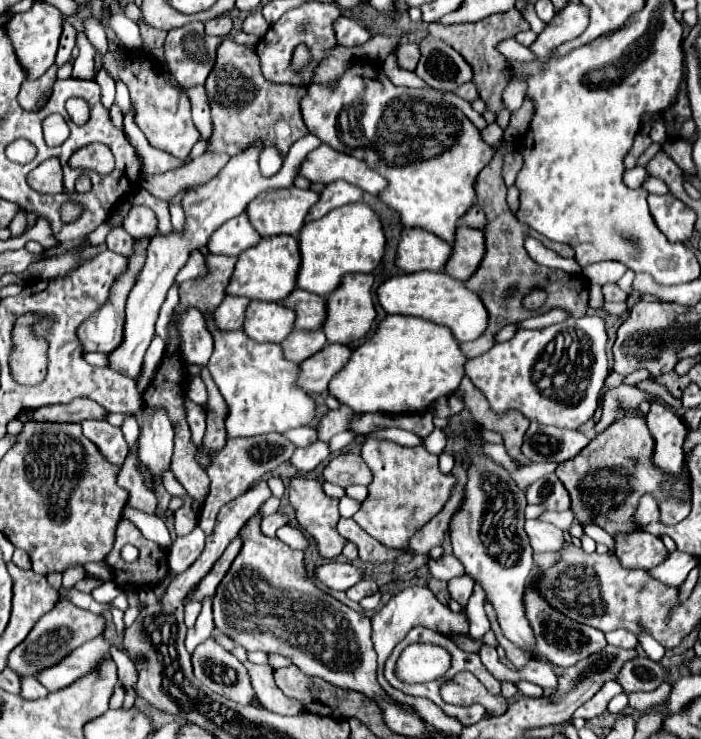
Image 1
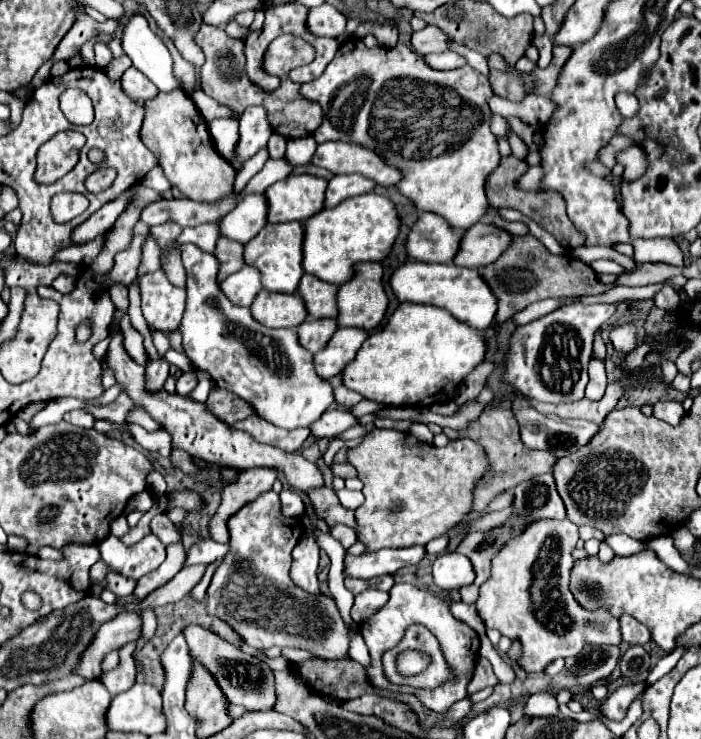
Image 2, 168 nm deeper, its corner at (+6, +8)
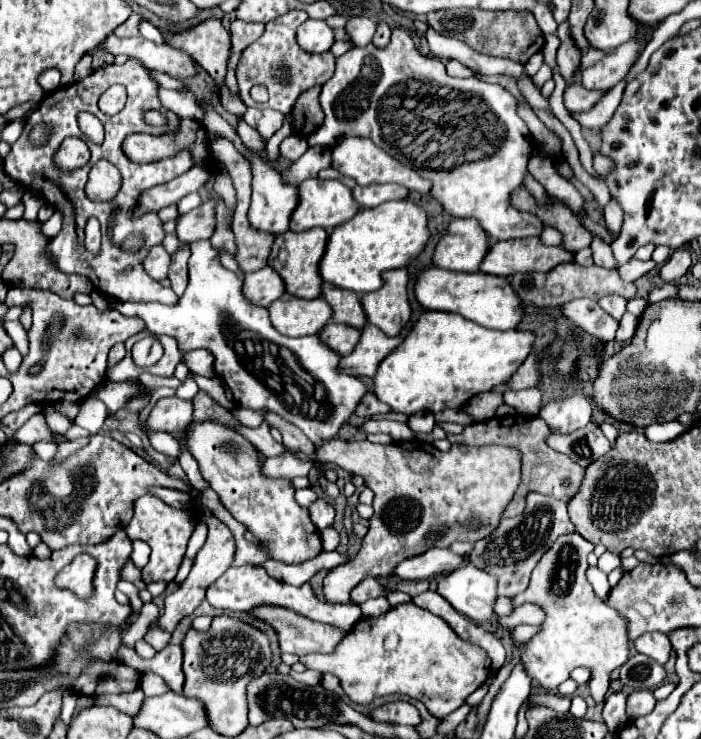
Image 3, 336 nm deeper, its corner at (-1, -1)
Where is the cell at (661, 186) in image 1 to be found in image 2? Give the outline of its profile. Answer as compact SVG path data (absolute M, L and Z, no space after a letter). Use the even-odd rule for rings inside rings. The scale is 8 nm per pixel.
M630 146L616 154L616 162L624 166L624 178L636 180L646 170L646 156L638 146Z

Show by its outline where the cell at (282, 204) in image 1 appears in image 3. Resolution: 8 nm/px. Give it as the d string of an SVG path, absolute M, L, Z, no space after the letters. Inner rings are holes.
M305 179L299 185L299 203L291 215L289 229L291 231L307 231L313 227L331 229L345 221L349 221L359 211L359 205L351 199L351 189L347 189L339 181L321 181L321 179Z

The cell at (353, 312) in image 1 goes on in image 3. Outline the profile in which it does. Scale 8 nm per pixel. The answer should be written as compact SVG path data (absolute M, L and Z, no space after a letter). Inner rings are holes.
M407 269L385 271L383 287L363 295L361 305L367 315L367 323L379 327L385 335L395 337L411 317L411 307L405 295Z

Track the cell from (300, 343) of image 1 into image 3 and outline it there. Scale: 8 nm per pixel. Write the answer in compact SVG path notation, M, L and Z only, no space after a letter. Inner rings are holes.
M327 323L321 331L319 331L319 339L327 345L333 347L335 353L339 355L349 355L355 347L355 343L359 341L359 329L355 327L347 327L347 325L339 325L339 323Z

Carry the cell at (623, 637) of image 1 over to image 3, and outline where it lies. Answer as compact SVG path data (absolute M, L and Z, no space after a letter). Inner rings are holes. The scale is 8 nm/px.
M645 633L641 637L637 637L633 641L635 649L655 661L659 661L661 665L667 663L669 659L669 651L671 651L671 643L669 643L669 637L663 635L663 633Z

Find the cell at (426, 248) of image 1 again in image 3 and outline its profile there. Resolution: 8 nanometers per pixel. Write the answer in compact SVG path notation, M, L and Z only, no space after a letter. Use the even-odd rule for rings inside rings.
M453 219L451 225L447 227L447 231L439 237L439 241L435 245L433 265L441 267L441 269L451 269L451 271L463 271L463 273L479 271L479 263L483 261L489 245L491 245L491 241L489 241L487 233L479 227L479 223L475 219Z

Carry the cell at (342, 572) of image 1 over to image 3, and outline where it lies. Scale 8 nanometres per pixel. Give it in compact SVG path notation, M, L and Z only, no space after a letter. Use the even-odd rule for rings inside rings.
M433 547L425 551L423 555L403 559L391 573L391 577L403 579L403 581L419 581L419 579L431 579L441 575L443 571L457 569L461 565L463 557L457 557L455 553L447 549Z

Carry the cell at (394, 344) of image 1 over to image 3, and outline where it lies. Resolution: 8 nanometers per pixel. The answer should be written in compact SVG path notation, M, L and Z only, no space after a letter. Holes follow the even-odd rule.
M423 311L399 347L379 363L373 393L405 415L461 409L473 395L505 383L529 355L531 343L533 333L529 331L493 331L457 313Z

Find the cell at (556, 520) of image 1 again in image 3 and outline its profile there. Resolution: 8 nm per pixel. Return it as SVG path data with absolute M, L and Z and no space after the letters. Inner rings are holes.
M577 531L561 535L535 565L529 587L511 601L513 607L535 603L545 611L539 633L519 645L521 663L527 675L545 689L555 691L559 683L569 679L569 673L575 667L587 667L591 671L590 694L600 704L610 687L611 673L629 659L629 637L627 621L621 621L621 615L615 609L595 597L585 577L589 551L593 551L593 543L583 539Z

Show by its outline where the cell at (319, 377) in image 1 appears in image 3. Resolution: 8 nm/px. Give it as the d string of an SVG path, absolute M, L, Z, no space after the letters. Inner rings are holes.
M367 325L361 329L361 339L357 341L351 355L341 357L339 367L347 375L355 377L373 377L381 359L393 351L403 337L387 337L375 325Z

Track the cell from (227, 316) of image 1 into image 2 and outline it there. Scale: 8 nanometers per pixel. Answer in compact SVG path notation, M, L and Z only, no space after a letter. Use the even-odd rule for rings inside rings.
M246 264L242 270L230 274L220 284L220 288L226 294L226 298L230 298L234 304L238 304L238 306L250 306L254 302L256 294L262 290L260 270L256 270L254 266Z

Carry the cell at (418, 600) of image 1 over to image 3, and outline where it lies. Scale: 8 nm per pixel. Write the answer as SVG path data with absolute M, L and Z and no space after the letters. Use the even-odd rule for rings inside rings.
M413 601L393 607L379 619L365 621L361 617L335 653L305 655L301 663L307 669L339 677L353 703L367 705L375 697L399 693L421 701L437 719L443 719L439 713L445 717L453 713L457 701L463 705L467 695L485 683L491 669L491 659L481 647L463 641L445 619L417 607Z

